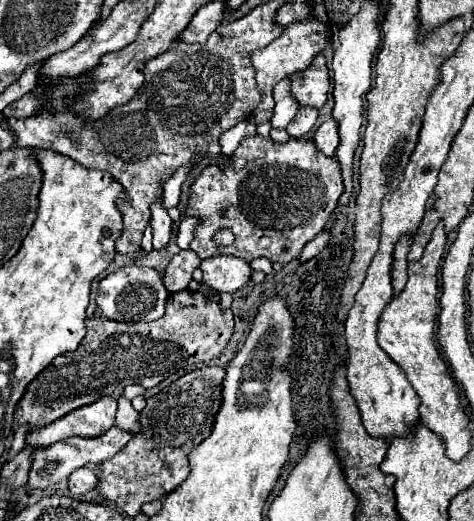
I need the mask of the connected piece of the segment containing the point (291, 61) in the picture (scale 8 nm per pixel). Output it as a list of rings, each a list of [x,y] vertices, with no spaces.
[[[313,19],[313,21],[301,21],[301,23],[287,25],[283,29],[283,33],[273,43],[269,43],[269,47],[253,51],[251,65],[255,69],[257,87],[261,89],[261,103],[252,112],[250,116],[251,122],[257,126],[270,121],[273,115],[273,95],[271,95],[271,89],[275,87],[275,83],[279,83],[281,79],[285,79],[287,75],[293,75],[297,71],[307,69],[311,65],[313,57],[319,51],[323,51],[323,47],[327,45],[327,41],[329,41],[329,35],[325,31],[325,25],[319,23],[317,19]]]

